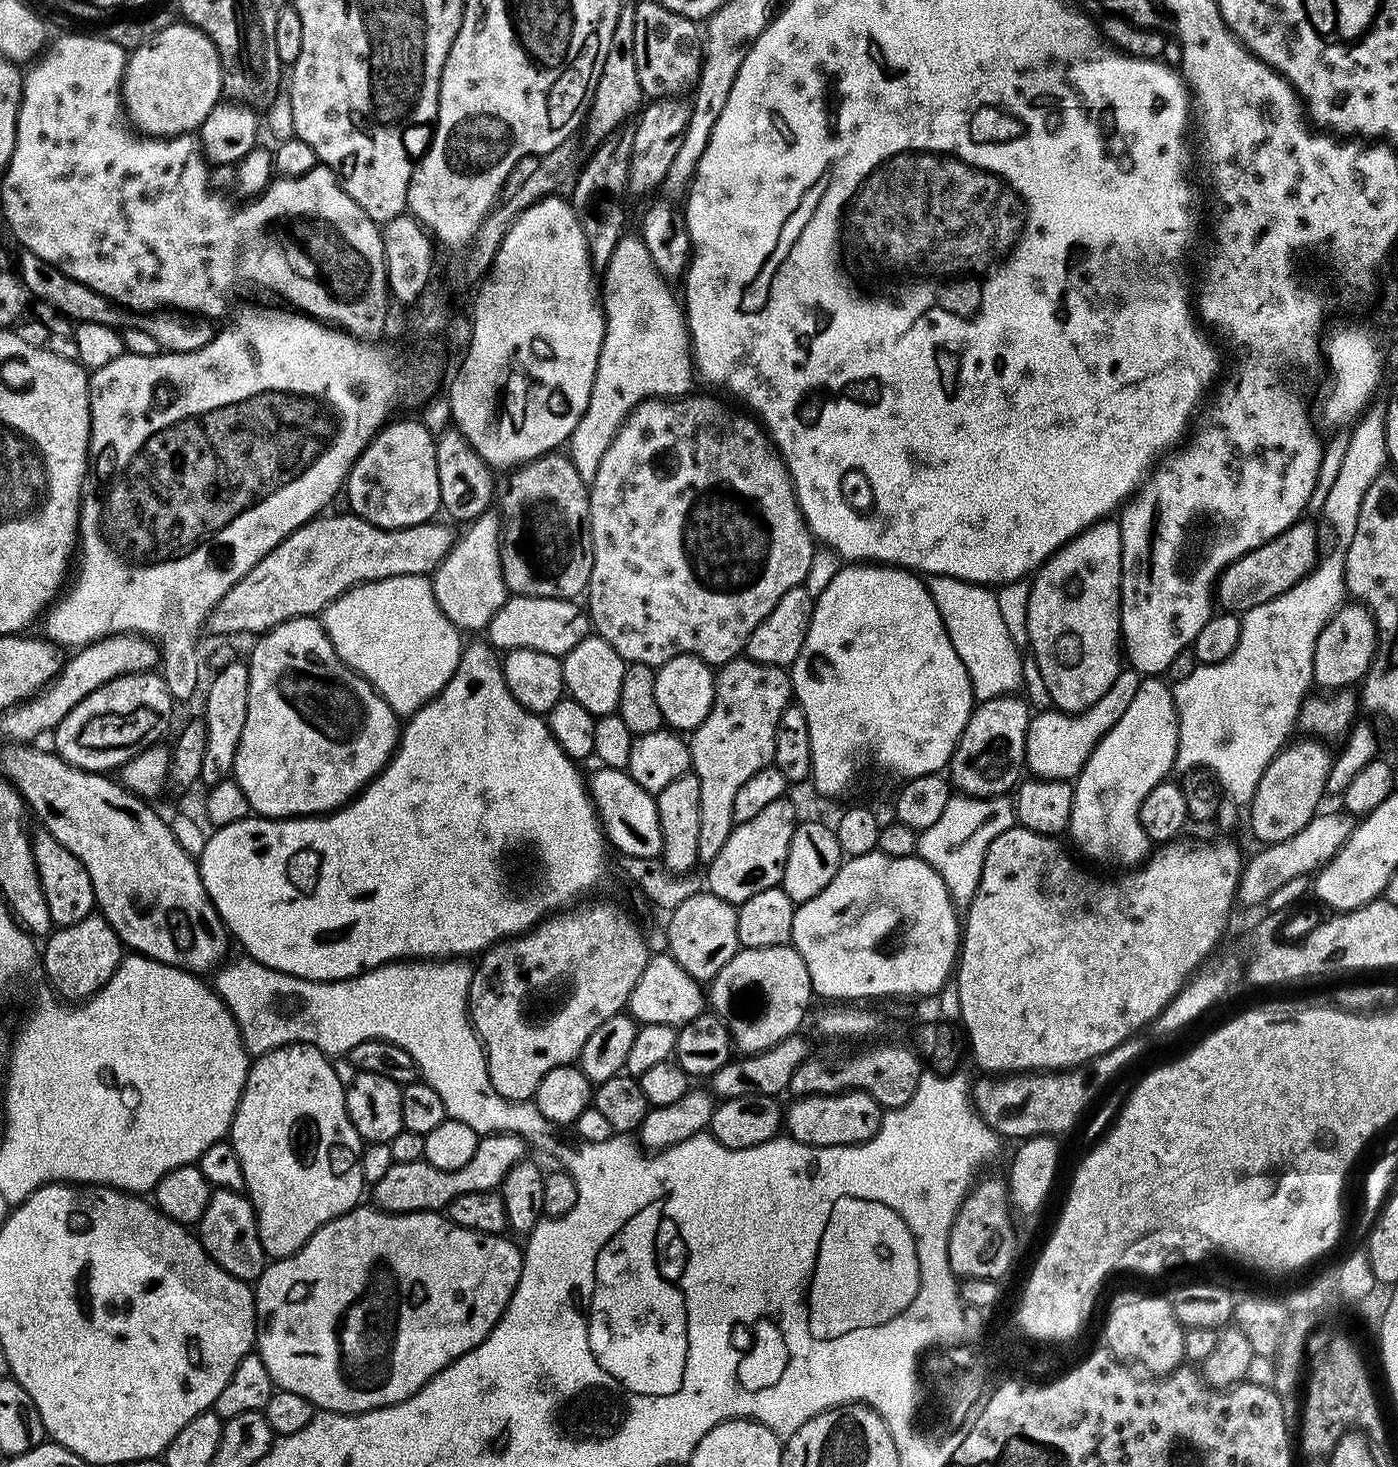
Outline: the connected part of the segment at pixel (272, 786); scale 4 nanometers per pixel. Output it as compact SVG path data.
M316 616L290 618L268 629L257 640L260 641L253 646L252 657L247 657L246 660L250 674L250 698L246 710L246 726L242 726L238 754L234 754L232 776L238 782L238 786L242 786L242 794L246 794L249 809L255 815L269 816L271 820L282 820L290 816L322 816L335 812L337 808L343 808L348 801L356 799L364 791L365 784L369 784L383 770L393 752L396 751L402 731L396 711L378 695L365 676L359 676L353 668L342 663L334 646L328 641L328 634L324 630L323 623Z

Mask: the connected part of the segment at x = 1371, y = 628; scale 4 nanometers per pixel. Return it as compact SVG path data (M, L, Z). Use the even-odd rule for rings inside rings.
M1345 602L1318 634L1312 679L1320 690L1346 690L1363 681L1376 653L1376 619L1359 602Z

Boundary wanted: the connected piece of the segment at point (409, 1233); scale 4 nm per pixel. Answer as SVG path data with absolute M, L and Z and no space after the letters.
M357 1206L352 1211L340 1216L337 1220L331 1220L328 1224L321 1226L311 1238L303 1244L299 1252L295 1252L293 1256L282 1256L273 1259L271 1263L265 1267L259 1280L254 1284L254 1295L256 1297L256 1342L255 1347L258 1349L258 1354L262 1358L262 1362L266 1362L266 1370L270 1370L270 1378L273 1385L279 1391L289 1392L290 1394L302 1394L302 1398L306 1398L317 1409L325 1412L346 1412L355 1414L357 1412L369 1412L375 1408L385 1408L391 1404L401 1404L406 1398L413 1396L418 1390L422 1390L422 1386L426 1386L426 1382L430 1382L430 1378L434 1378L434 1374L438 1374L446 1366L450 1366L450 1362L454 1362L462 1354L466 1354L470 1350L474 1350L474 1346L478 1346L488 1335L490 1330L494 1330L496 1323L502 1318L502 1314L506 1310L506 1306L510 1302L510 1298L514 1294L514 1290L518 1286L518 1278L522 1274L522 1262L524 1257L519 1247L515 1248L510 1241L507 1240L507 1235L491 1236L485 1232L475 1232L469 1228L463 1228L452 1223L447 1215L440 1212L397 1212L389 1214L380 1211L375 1206Z

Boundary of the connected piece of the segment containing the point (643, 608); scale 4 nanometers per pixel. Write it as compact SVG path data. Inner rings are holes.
M687 394L675 399L647 399L633 408L614 434L608 452L602 454L588 490L592 569L586 593L586 611L595 635L610 642L610 646L614 646L614 650L618 650L618 654L628 664L645 664L656 668L675 656L696 656L707 664L719 666L737 659L758 622L767 618L786 590L801 587L810 570L814 537L804 522L804 515L800 513L796 491L792 489L792 475L788 473L788 467L761 421L747 411L735 412L730 405L712 396L694 395ZM664 592L669 592L680 604L664 604Z

